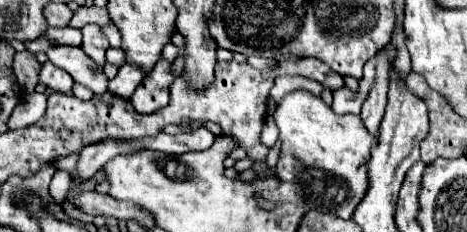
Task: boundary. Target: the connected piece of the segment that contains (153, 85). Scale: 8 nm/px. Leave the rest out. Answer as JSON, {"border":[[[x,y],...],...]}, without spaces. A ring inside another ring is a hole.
{"border":[[[161,59],[153,71],[141,81],[137,91],[131,95],[131,103],[137,113],[155,113],[169,103],[169,85],[173,83],[171,63]]]}

